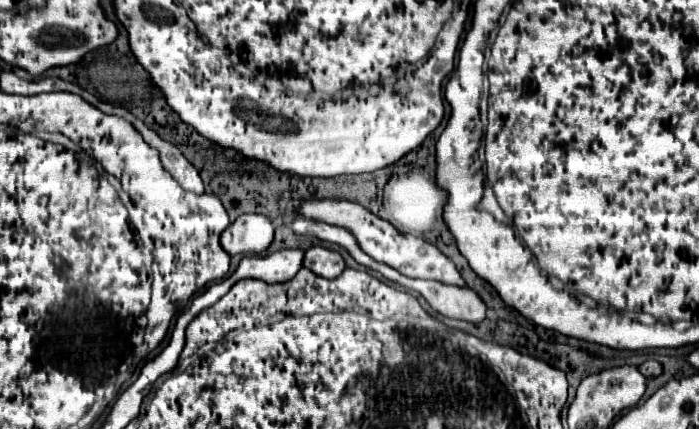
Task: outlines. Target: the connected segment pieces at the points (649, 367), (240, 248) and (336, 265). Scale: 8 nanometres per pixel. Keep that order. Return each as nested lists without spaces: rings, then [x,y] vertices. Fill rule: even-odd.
[[[644,361],[642,365],[640,365],[640,371],[642,371],[642,375],[644,377],[658,377],[660,373],[662,373],[662,365],[658,363],[658,361]]]
[[[240,215],[220,235],[220,245],[228,255],[260,255],[274,239],[272,221],[266,215]]]
[[[314,245],[310,249],[306,249],[304,253],[304,261],[302,267],[310,269],[312,273],[324,277],[324,279],[334,279],[342,273],[344,269],[344,261],[336,251],[328,251],[320,245]]]

